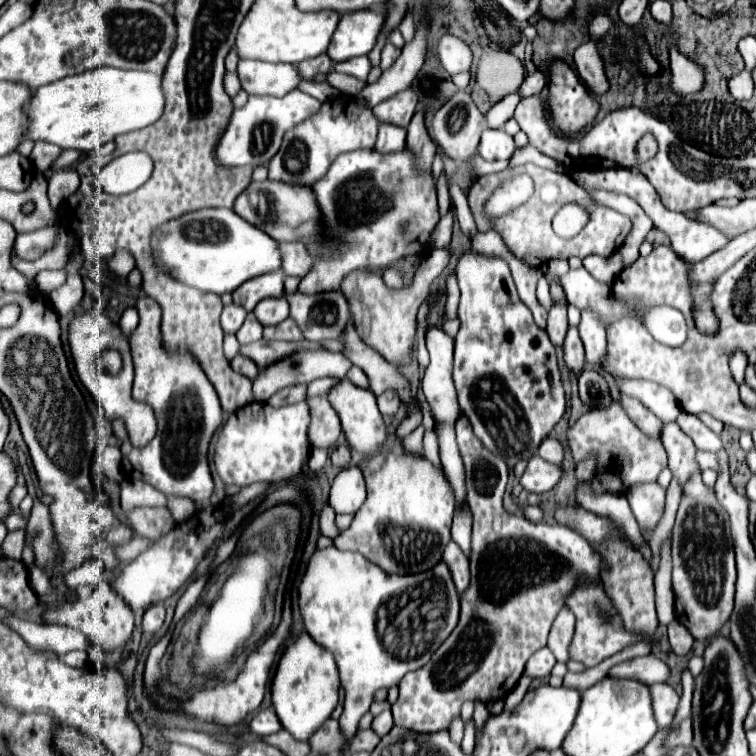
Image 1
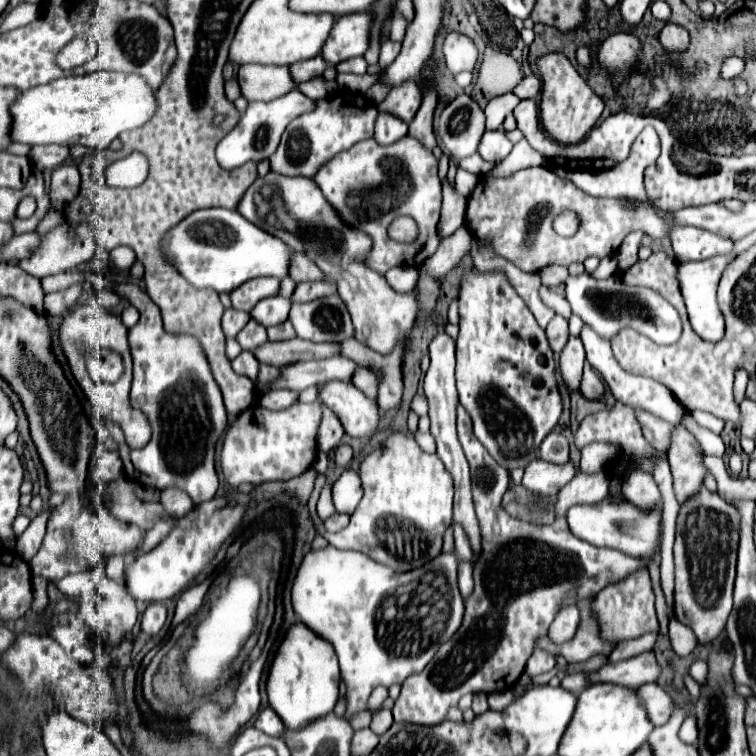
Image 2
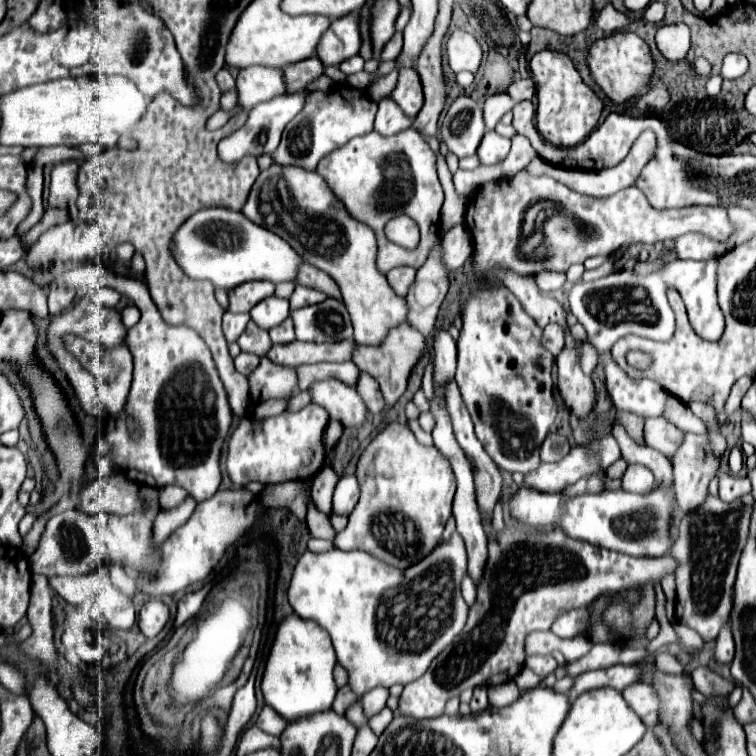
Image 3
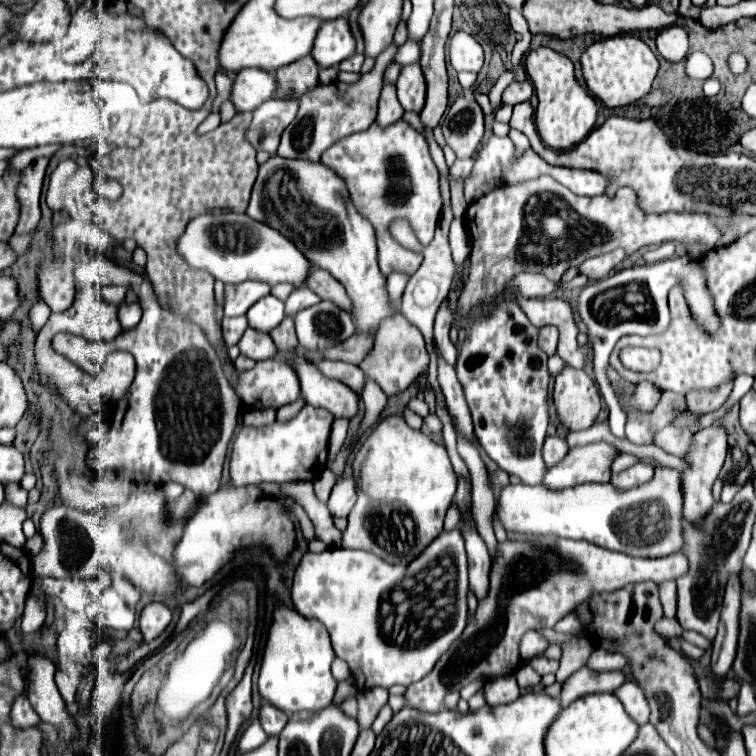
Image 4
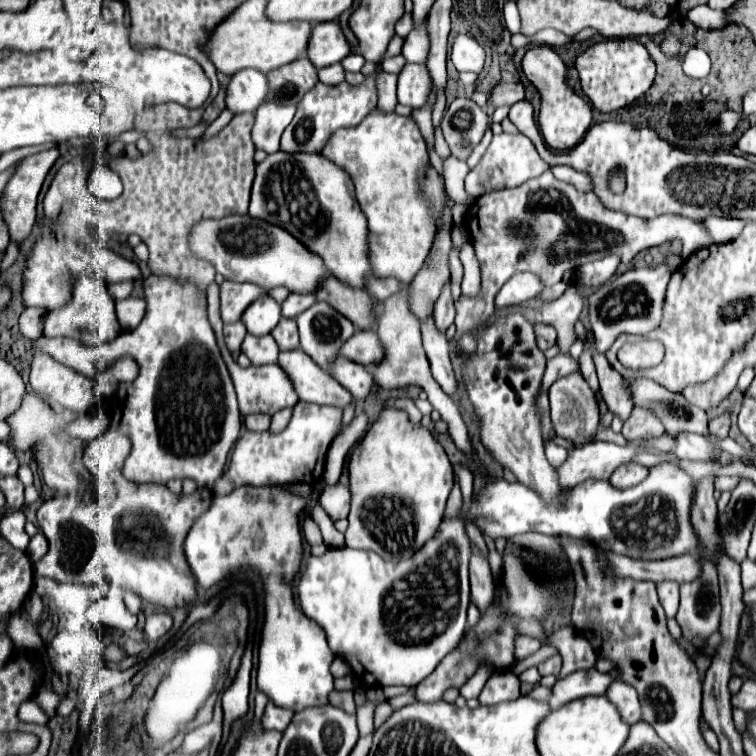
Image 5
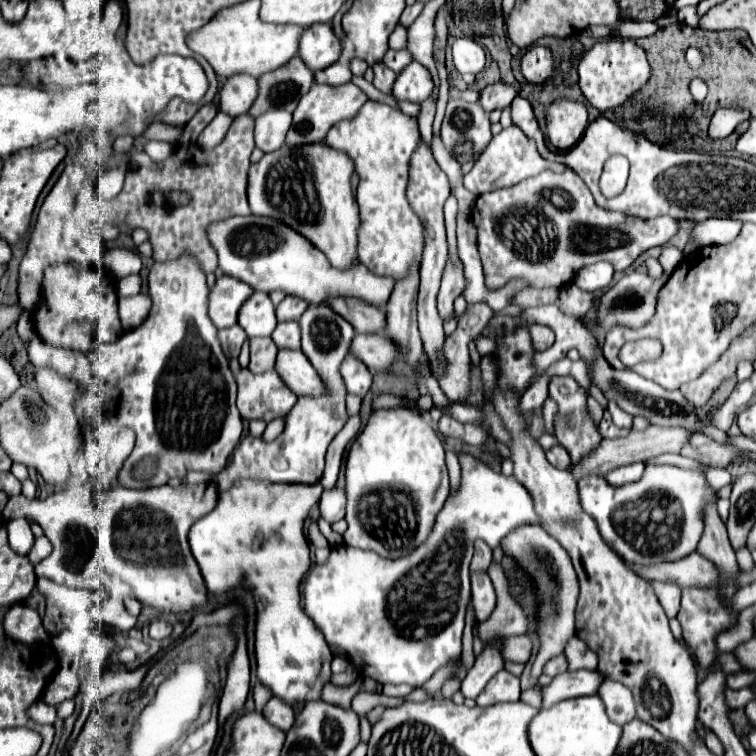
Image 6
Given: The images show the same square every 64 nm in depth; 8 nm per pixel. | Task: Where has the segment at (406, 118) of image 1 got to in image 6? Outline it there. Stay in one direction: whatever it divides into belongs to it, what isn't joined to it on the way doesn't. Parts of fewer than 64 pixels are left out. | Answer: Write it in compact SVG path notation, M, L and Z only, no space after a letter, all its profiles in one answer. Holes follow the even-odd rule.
M410 62L398 74L392 94L398 100L408 100L408 102L420 104L420 102L424 102L424 100L430 98L432 90L434 90L434 82L432 82L430 72L422 64Z

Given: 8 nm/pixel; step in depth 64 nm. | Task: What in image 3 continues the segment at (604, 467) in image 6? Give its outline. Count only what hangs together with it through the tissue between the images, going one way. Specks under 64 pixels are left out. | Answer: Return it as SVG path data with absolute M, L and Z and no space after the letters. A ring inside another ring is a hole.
M584 446L572 448L570 454L556 464L544 464L542 462L536 470L532 470L524 476L524 484L534 488L534 490L540 490L540 492L556 494L556 492L564 490L566 486L574 484L576 480L580 480L582 476L592 474L592 472L600 472L606 488L610 490L621 488L621 480L608 478L605 471L598 468L596 458L586 456Z

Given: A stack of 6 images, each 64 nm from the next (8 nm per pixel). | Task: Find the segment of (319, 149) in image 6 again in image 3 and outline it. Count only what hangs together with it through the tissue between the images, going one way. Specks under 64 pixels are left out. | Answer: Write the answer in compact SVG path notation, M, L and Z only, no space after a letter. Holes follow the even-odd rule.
M272 164L256 178L242 214L254 224L278 234L302 256L302 260L324 270L338 284L342 302L350 312L354 340L358 344L380 346L392 328L408 324L406 298L398 296L386 282L386 276L376 270L374 232L366 224L348 218L340 200L332 198L332 192L328 192L328 186L320 176L316 176L316 172L304 172L302 168L278 168L278 164Z

